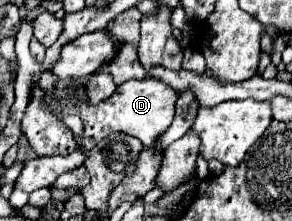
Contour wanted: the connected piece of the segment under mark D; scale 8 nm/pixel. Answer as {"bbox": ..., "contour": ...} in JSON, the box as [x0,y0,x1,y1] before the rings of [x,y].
{"bbox":[43,77,177,149],"contour":[[[55,77],[55,93],[43,95],[43,103],[51,113],[55,113],[57,109],[65,109],[69,105],[75,107],[75,113],[83,121],[83,133],[81,133],[83,149],[93,149],[101,139],[105,139],[111,133],[125,133],[137,137],[145,147],[151,145],[153,139],[165,133],[167,127],[171,125],[175,115],[175,101],[177,101],[177,91],[157,79],[123,83],[117,87],[113,97],[101,101],[99,105],[89,105],[83,79],[67,79],[65,83],[59,83],[59,79]]]}

